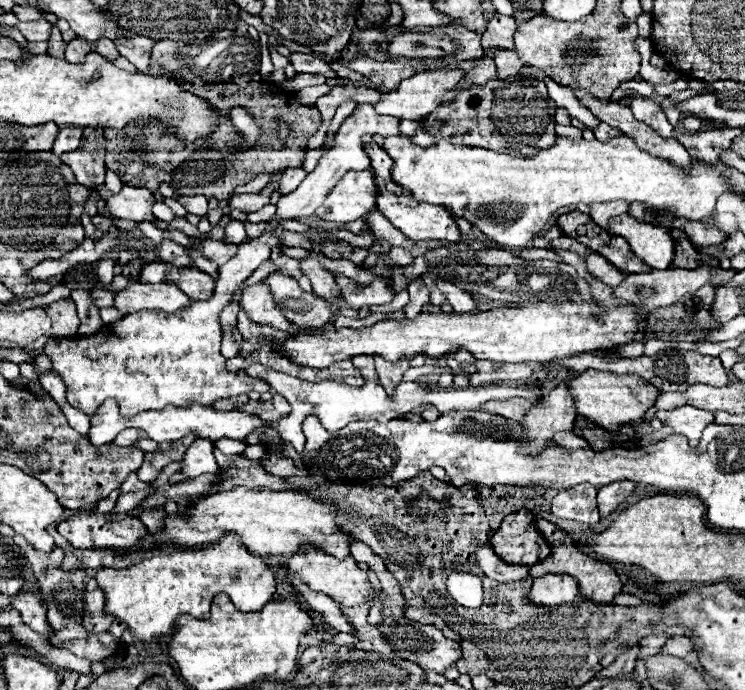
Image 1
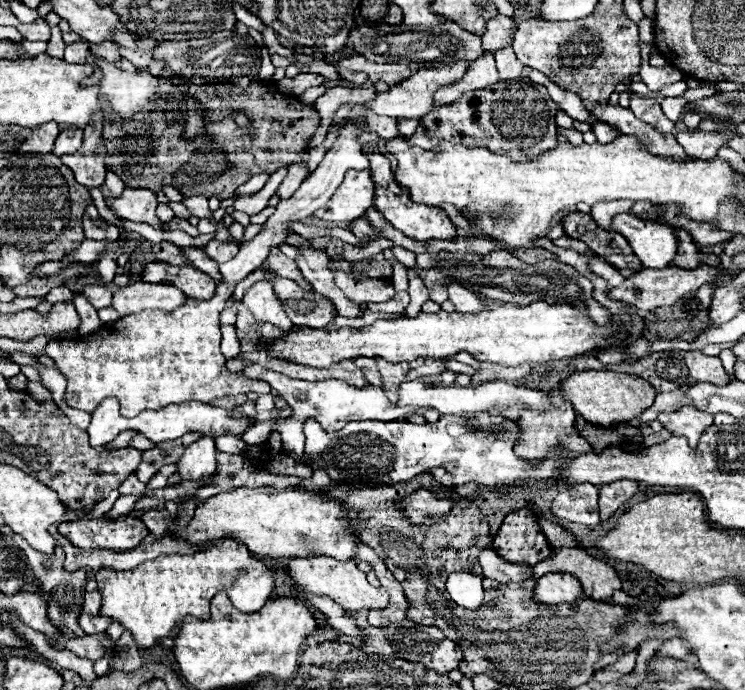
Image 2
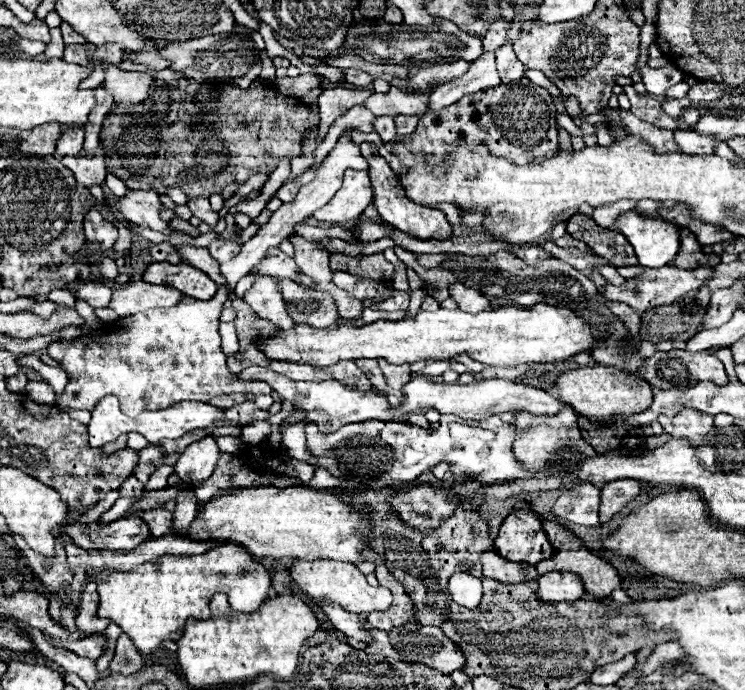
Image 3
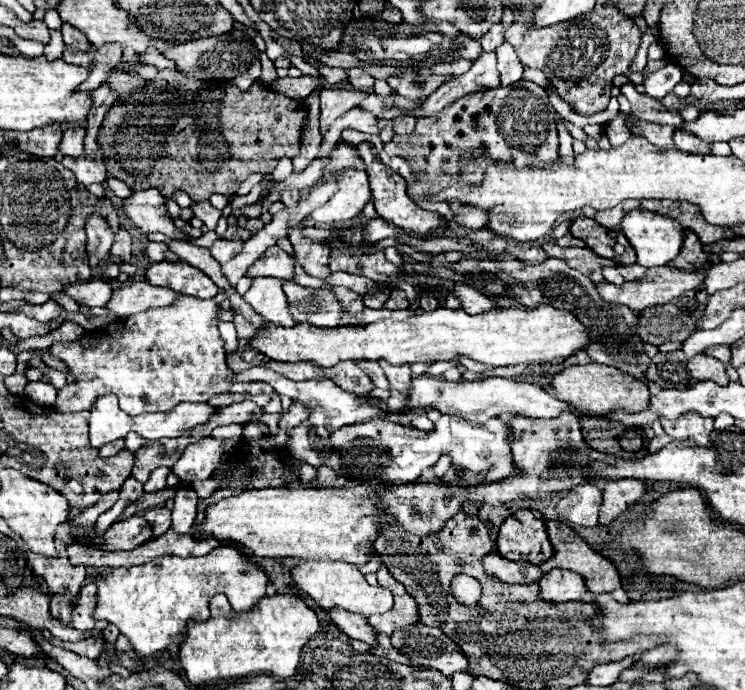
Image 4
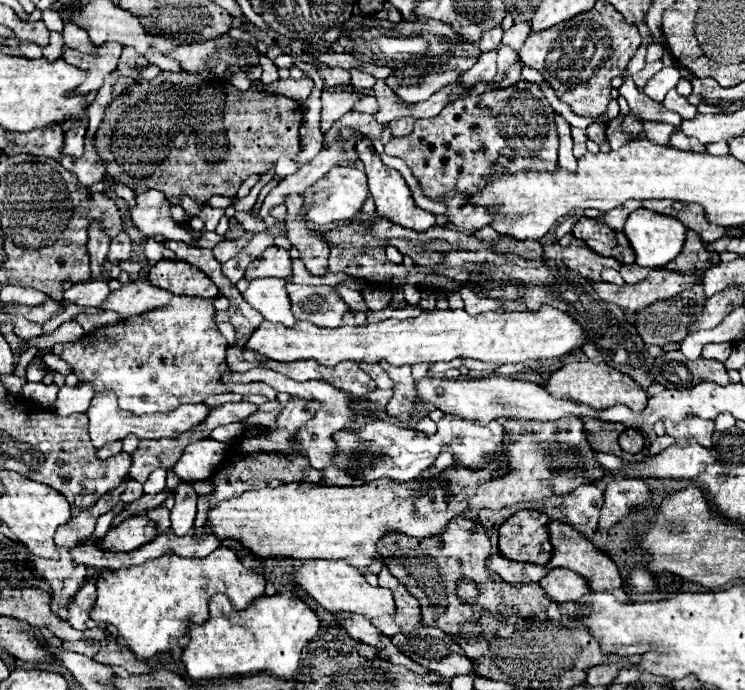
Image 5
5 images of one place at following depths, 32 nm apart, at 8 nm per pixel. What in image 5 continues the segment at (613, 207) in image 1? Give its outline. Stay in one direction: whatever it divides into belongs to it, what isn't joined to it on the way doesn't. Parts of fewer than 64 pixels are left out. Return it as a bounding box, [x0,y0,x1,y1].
[598,202,642,230]

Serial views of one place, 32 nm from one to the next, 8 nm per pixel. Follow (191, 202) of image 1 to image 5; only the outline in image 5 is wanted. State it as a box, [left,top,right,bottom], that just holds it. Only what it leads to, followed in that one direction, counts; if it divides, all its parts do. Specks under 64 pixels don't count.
[198,206,224,232]

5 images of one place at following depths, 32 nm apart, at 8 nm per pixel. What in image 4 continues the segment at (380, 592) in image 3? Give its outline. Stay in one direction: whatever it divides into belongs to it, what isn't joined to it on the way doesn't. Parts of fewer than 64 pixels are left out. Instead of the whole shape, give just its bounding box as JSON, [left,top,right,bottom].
[292,562,394,618]

